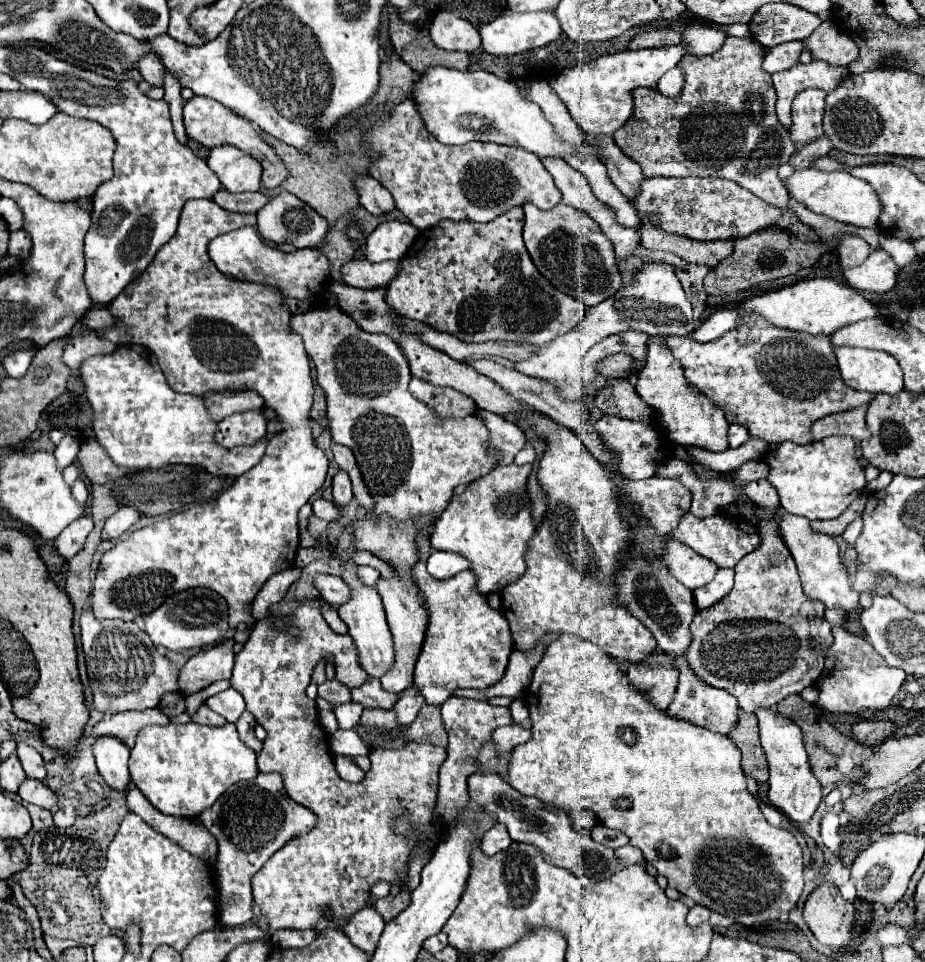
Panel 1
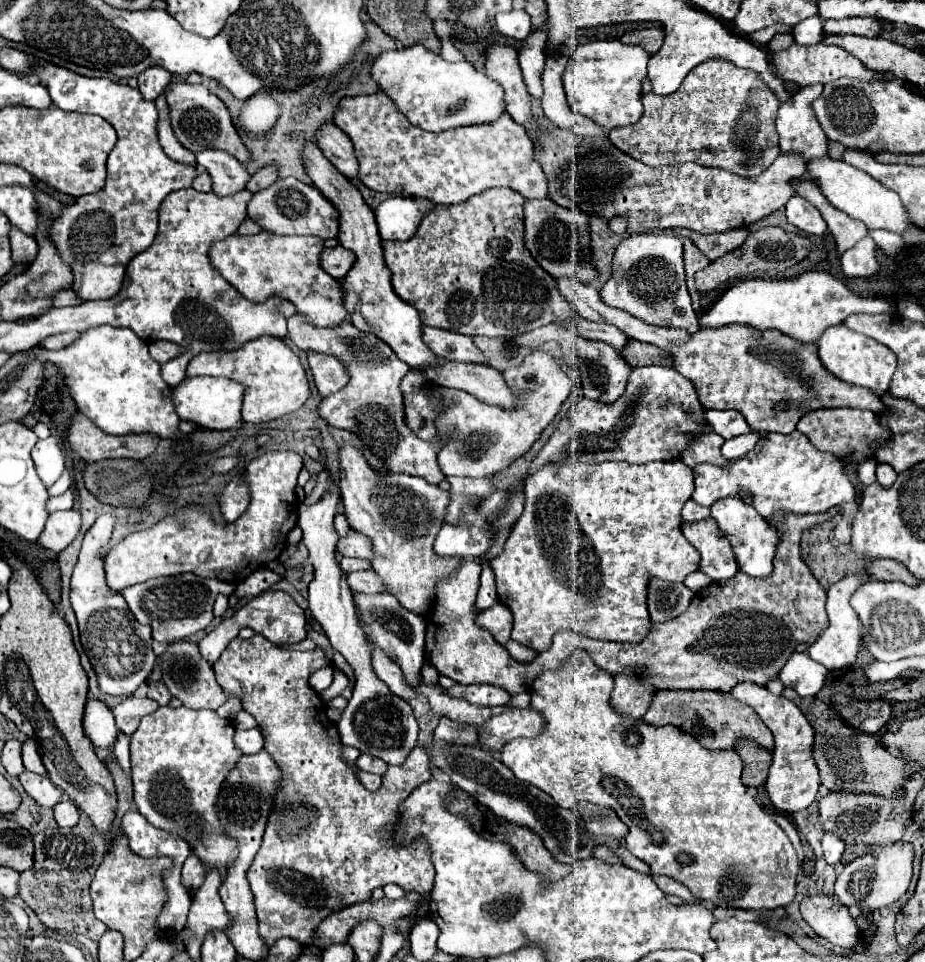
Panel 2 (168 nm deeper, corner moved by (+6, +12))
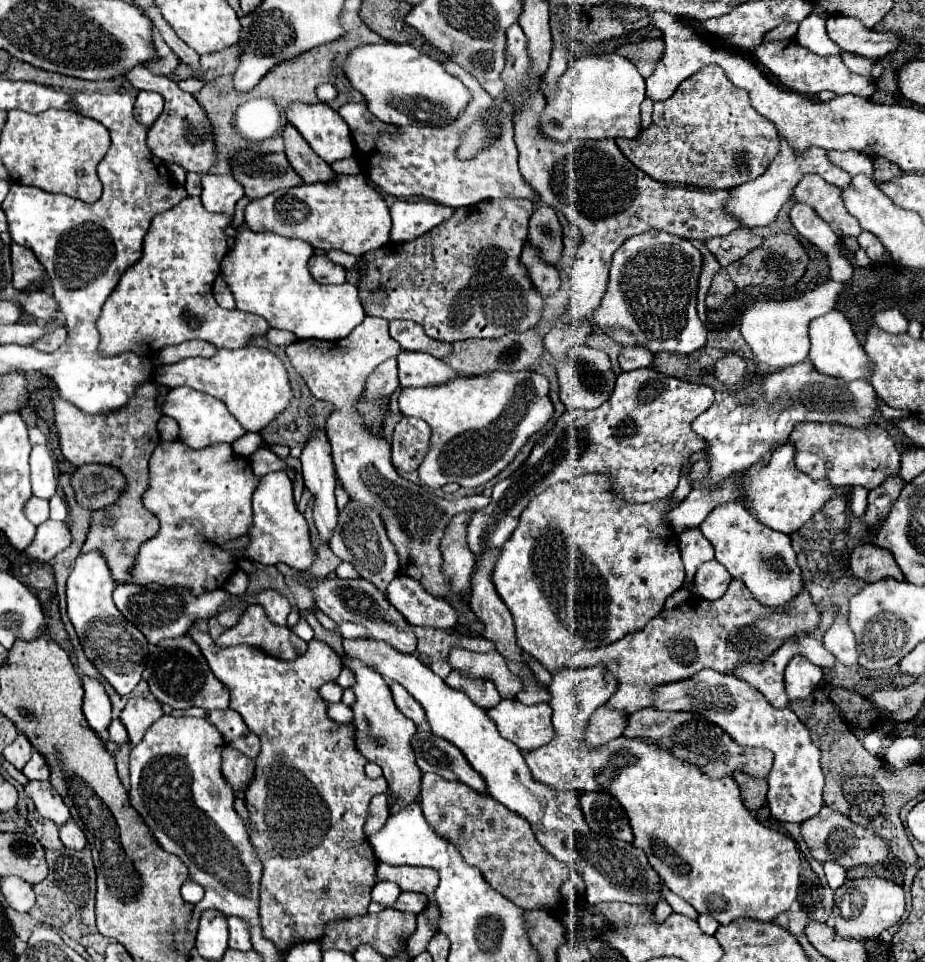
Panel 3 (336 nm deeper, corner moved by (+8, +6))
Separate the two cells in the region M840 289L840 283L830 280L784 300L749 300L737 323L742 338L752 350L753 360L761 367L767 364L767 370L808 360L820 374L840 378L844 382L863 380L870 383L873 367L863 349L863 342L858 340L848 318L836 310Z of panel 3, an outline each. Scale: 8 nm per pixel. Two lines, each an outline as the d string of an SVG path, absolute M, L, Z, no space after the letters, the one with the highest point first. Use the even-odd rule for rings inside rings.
M830 280L784 300L749 300L741 310L737 323L742 338L752 350L753 360L761 367L762 364L767 364L767 370L785 368L806 361L810 351L809 324L814 318L836 310L840 289L840 283Z
M832 310L829 313L814 318L809 324L810 351L808 361L820 374L840 378L844 382L863 380L870 383L873 375L873 367L870 365L870 358L863 349L863 342L860 342L852 330L851 323L840 310Z

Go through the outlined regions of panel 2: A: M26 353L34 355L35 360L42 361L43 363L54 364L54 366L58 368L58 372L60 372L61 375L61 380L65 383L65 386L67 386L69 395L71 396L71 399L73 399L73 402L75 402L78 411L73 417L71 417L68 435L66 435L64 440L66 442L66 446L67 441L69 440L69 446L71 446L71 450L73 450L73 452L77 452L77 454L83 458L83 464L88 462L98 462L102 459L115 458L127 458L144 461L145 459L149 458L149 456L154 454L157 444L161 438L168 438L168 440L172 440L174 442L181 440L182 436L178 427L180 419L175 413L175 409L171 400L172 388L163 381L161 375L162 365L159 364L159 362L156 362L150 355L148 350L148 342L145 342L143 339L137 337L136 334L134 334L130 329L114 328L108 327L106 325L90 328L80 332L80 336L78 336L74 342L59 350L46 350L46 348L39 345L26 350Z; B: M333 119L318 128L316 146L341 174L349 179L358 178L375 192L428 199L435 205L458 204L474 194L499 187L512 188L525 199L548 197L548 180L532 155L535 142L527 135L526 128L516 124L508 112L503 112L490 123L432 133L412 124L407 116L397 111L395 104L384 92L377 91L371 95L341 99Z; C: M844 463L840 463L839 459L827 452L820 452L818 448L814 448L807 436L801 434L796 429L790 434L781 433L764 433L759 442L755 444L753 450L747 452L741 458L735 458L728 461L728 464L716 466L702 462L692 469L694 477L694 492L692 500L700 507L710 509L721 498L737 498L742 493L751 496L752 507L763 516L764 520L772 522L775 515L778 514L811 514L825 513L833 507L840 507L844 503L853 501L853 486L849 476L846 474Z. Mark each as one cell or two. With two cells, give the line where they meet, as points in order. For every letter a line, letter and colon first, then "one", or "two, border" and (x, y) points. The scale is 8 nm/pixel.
A: two, border (78, 411), (81, 411), (105, 432), (113, 435), (150, 432), (160, 438)
B: two, border (333, 122), (348, 136), (352, 143), (358, 163), (358, 177)
C: one

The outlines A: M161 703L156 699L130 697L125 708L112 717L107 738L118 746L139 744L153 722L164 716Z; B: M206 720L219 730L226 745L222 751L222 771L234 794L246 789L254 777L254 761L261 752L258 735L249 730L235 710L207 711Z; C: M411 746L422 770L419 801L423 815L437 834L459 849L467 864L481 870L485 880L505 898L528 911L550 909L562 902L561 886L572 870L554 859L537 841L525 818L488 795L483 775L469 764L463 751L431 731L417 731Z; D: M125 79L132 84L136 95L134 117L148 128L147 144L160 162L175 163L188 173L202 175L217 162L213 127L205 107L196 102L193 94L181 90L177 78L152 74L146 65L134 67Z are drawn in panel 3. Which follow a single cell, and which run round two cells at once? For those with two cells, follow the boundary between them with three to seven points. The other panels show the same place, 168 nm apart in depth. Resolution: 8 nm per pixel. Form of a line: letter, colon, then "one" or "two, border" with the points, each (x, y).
A: two, border (116, 714), (126, 730), (130, 742)
B: two, border (226, 745), (234, 746), (252, 762)
C: two, border (422, 773), (426, 771), (434, 772), (445, 779), (461, 781), (477, 793), (487, 795)
D: two, border (137, 91), (140, 89), (154, 90), (163, 99), (163, 106), (159, 115), (148, 128)

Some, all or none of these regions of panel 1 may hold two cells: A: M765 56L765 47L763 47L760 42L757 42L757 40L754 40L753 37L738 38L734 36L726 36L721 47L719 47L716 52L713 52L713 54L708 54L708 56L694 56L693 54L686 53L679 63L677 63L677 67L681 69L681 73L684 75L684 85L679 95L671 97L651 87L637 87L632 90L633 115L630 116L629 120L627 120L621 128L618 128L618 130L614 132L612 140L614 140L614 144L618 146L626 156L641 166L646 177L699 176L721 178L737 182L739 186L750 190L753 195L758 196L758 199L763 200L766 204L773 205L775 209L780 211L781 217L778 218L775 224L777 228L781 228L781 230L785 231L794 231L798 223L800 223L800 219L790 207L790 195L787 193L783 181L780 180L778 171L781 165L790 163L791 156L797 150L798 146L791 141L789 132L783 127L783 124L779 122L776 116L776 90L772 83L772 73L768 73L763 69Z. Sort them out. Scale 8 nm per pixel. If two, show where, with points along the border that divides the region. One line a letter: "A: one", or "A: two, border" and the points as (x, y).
A: one

